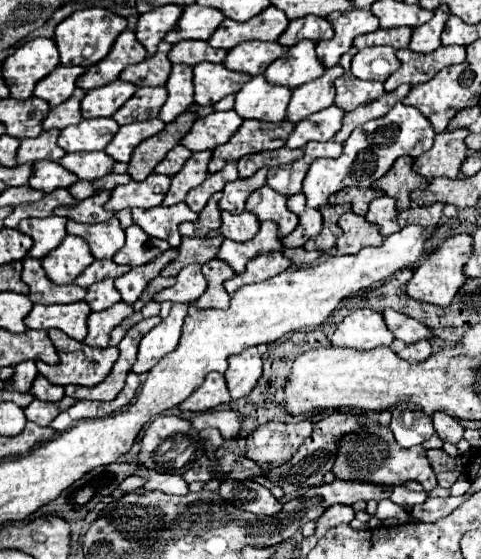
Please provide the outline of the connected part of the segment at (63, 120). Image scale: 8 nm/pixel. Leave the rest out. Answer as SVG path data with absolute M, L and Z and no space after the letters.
M75 89L73 95L65 103L53 107L43 121L43 129L45 131L47 129L65 129L69 125L81 123L83 117L81 117L81 111L79 111L79 103L81 103L83 95L85 95L83 89Z

